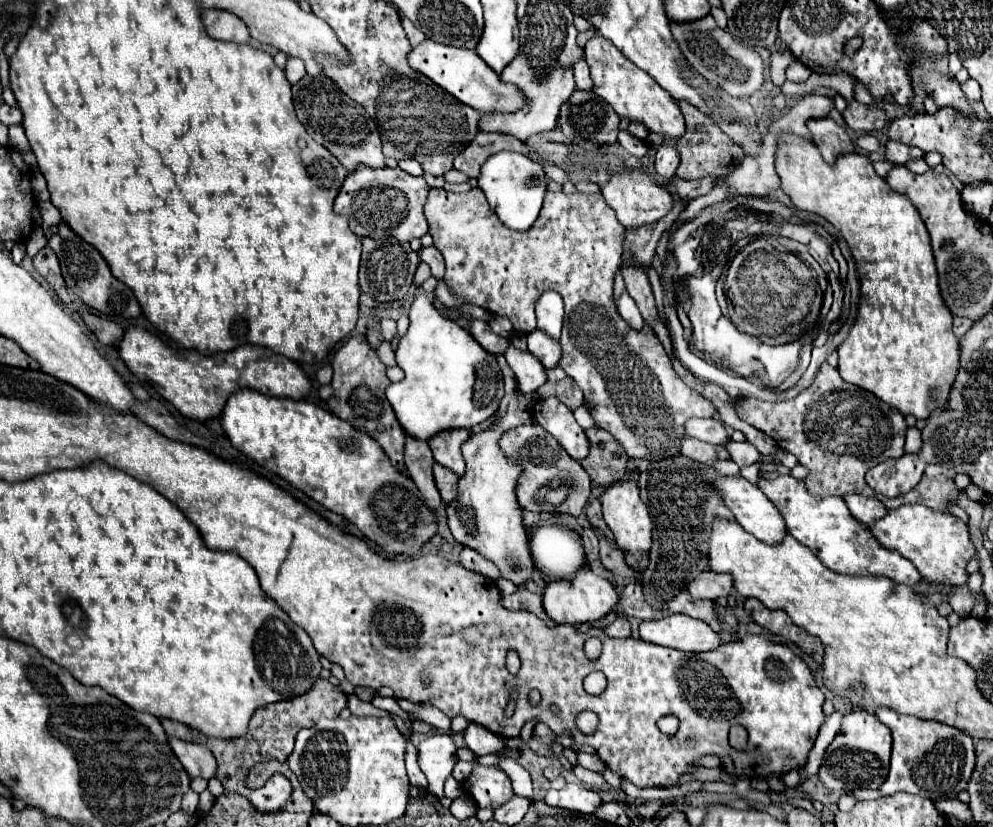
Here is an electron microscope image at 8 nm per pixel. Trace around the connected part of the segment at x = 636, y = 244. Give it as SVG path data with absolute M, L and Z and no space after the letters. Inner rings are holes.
M675 199L673 209L659 219L653 225L639 225L639 227L629 227L625 229L625 239L623 239L623 261L625 263L635 263L641 265L643 269L647 269L651 265L653 253L655 253L655 245L657 239L663 231L671 229L671 225L677 221L677 217L683 213L687 201L683 199Z

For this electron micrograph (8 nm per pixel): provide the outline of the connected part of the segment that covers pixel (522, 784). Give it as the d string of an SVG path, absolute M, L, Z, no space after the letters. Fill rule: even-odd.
M501 757L499 767L503 767L503 771L509 773L511 781L513 781L513 791L515 791L515 795L529 797L531 801L535 799L533 787L531 787L531 777L529 777L529 773L527 773L519 763L515 763L515 761L509 759L509 757Z

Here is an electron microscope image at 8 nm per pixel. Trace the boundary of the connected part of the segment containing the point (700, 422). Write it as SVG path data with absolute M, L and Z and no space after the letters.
M691 417L691 419L685 421L685 435L687 435L687 437L701 439L701 441L707 441L707 443L715 443L715 445L717 445L717 443L725 445L725 443L729 441L723 423L717 421L717 419Z

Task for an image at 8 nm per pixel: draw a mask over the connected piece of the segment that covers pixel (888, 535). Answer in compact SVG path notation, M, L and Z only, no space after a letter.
M901 505L897 509L889 509L885 517L867 525L871 535L889 551L901 553L909 559L921 577L935 585L963 585L967 581L967 563L975 555L975 545L969 537L969 527L965 521L957 519L951 513L933 511L925 505Z

